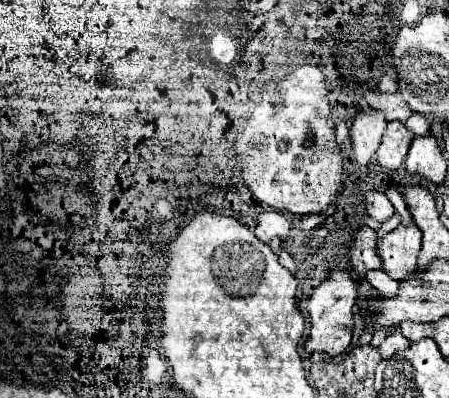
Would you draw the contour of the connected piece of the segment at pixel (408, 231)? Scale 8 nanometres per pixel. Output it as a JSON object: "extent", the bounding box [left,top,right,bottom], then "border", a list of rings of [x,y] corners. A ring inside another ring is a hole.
{"extent":[378,225,422,281],"border":[[[400,225],[394,231],[390,231],[386,237],[378,241],[378,251],[384,263],[384,271],[392,277],[402,281],[406,275],[416,271],[416,259],[418,259],[418,247],[422,233],[418,227],[412,225]]]}

